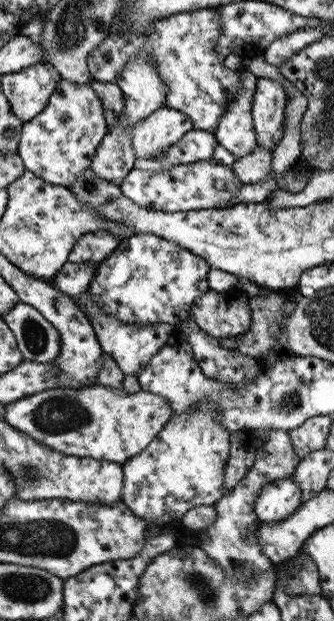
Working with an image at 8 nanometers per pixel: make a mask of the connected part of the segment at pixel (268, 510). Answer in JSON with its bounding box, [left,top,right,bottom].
[254,477,302,523]

